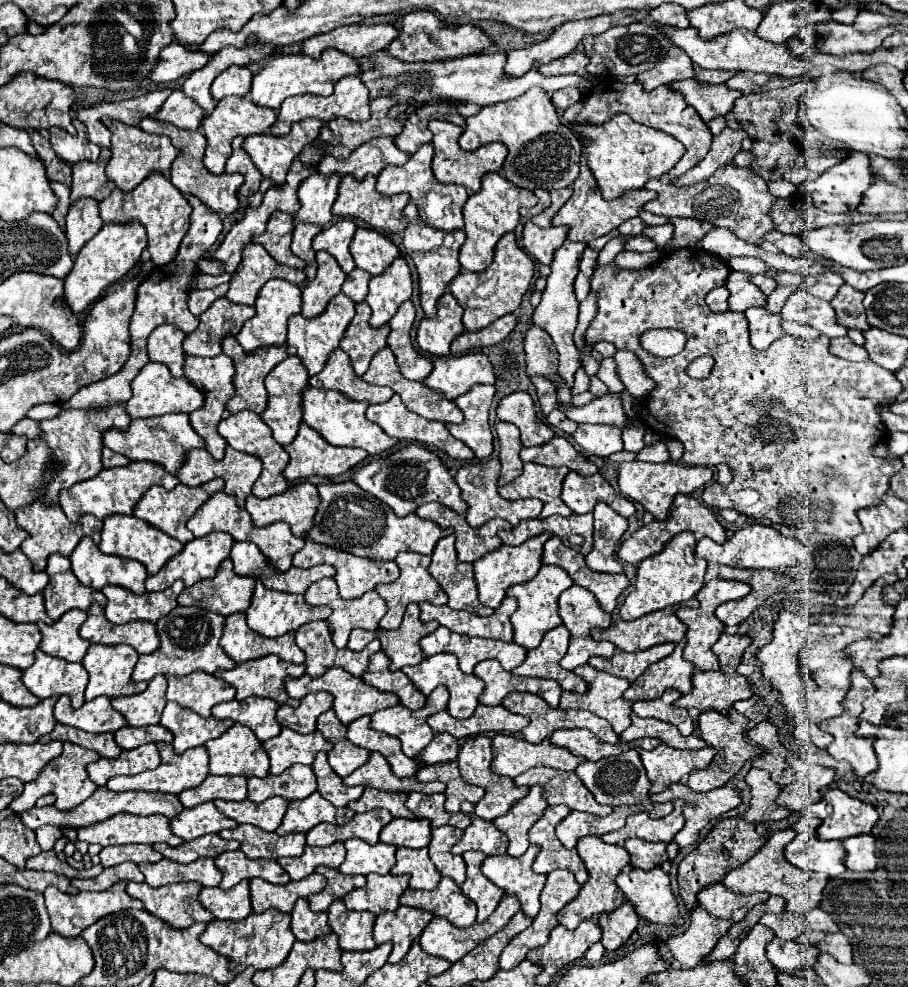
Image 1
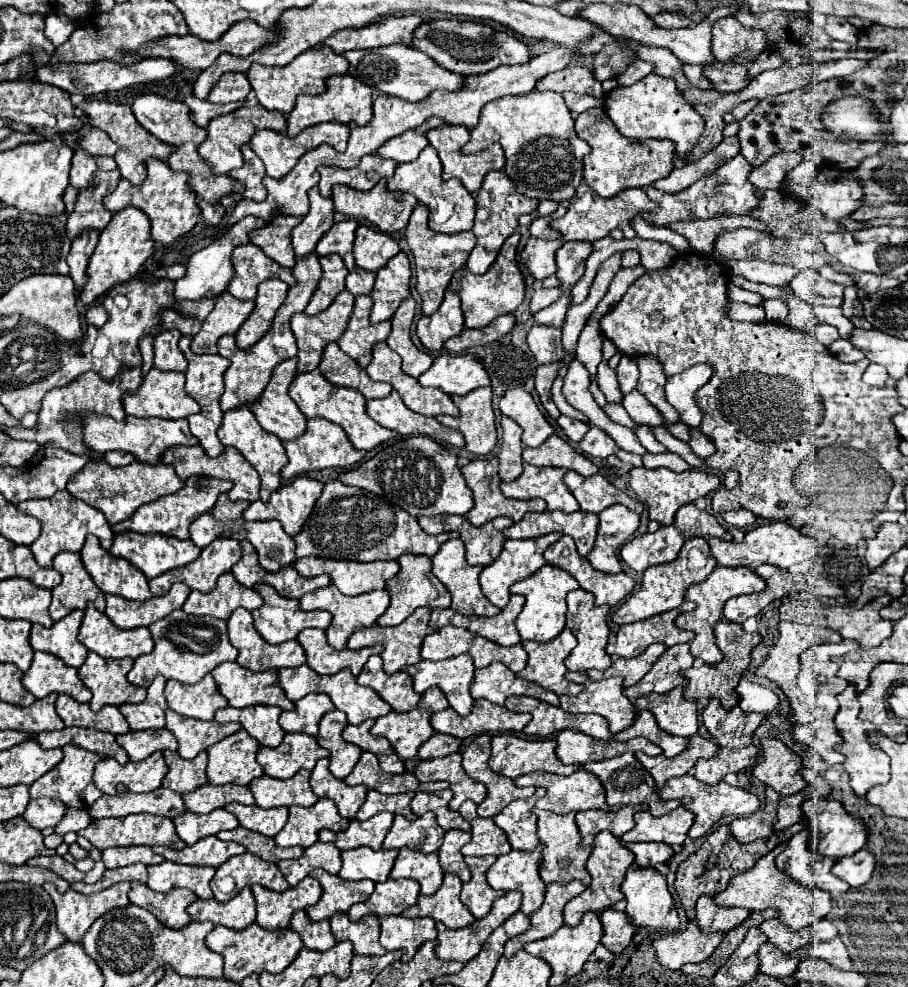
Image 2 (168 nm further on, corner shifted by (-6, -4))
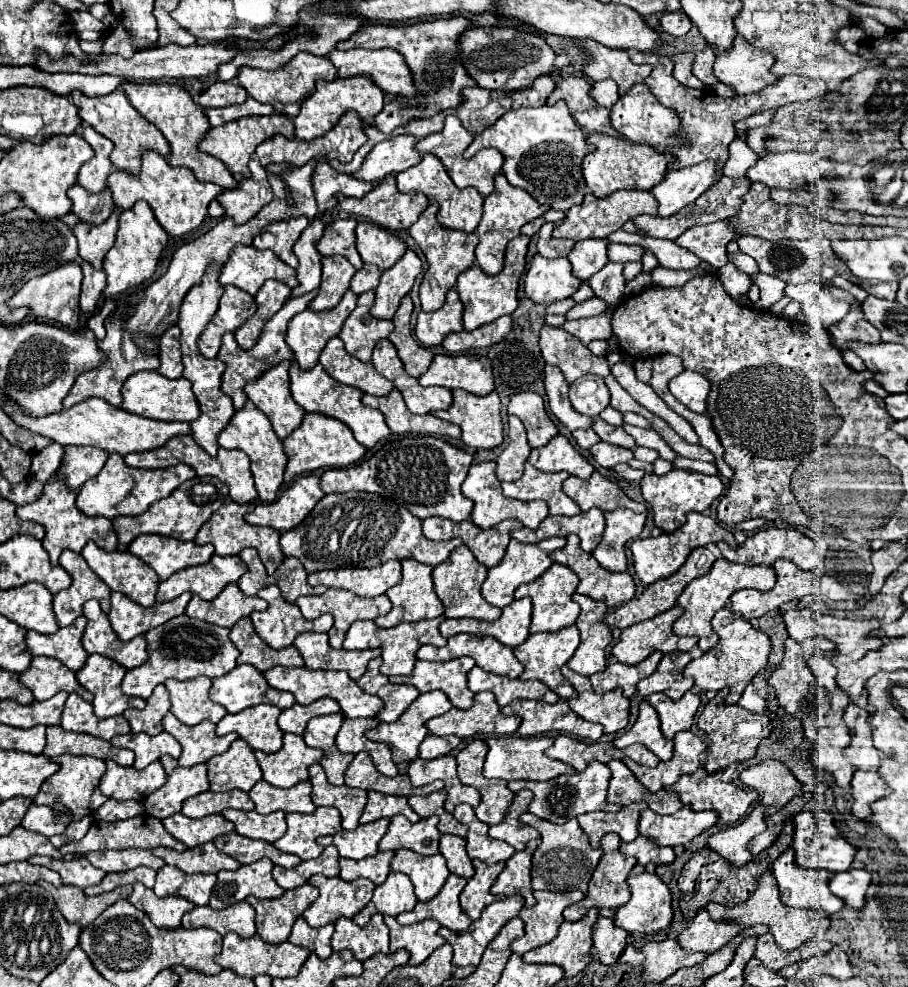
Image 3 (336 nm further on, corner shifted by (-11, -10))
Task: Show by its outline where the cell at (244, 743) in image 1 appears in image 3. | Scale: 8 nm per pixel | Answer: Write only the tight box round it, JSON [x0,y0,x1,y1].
[207,738,261,792]

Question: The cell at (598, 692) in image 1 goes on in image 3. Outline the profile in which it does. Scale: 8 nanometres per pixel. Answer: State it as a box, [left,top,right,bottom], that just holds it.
[561,666,629,734]

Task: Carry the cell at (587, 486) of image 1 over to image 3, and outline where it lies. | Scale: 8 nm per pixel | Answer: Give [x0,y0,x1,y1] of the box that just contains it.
[563,472,647,512]

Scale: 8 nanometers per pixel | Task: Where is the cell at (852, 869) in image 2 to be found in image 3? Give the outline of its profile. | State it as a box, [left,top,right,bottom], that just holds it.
[829,870,871,908]

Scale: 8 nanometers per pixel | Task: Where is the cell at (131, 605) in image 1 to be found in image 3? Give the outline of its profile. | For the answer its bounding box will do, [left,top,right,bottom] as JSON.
[109,592,191,642]

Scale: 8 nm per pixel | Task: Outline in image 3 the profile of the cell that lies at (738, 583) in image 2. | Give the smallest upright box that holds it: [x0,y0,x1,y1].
[673,558,775,652]

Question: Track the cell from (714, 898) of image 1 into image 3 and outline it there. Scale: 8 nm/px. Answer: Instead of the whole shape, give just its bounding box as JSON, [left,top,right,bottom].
[679,910,743,952]

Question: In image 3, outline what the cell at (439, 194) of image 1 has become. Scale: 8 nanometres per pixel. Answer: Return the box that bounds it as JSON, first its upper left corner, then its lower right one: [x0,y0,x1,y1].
[397,154,483,232]

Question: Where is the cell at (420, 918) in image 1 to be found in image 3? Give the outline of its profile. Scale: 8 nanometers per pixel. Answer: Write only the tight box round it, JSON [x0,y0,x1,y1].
[385,916,445,966]

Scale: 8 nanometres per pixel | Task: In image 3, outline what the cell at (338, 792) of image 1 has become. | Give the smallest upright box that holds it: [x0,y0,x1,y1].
[309,764,367,830]

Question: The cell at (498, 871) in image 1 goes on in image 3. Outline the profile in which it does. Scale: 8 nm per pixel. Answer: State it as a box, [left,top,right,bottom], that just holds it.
[491,840,539,906]

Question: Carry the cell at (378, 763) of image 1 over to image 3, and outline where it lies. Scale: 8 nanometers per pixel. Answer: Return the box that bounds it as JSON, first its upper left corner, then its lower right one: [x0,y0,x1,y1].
[345,752,443,796]

